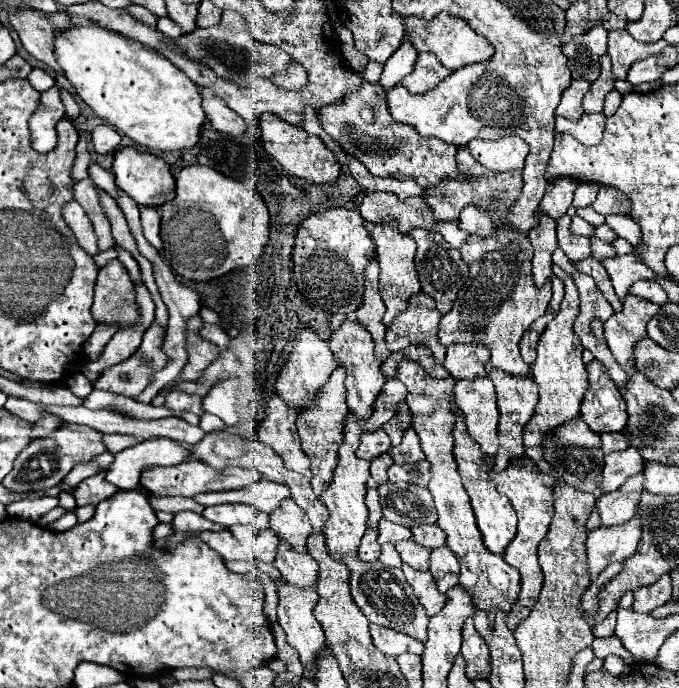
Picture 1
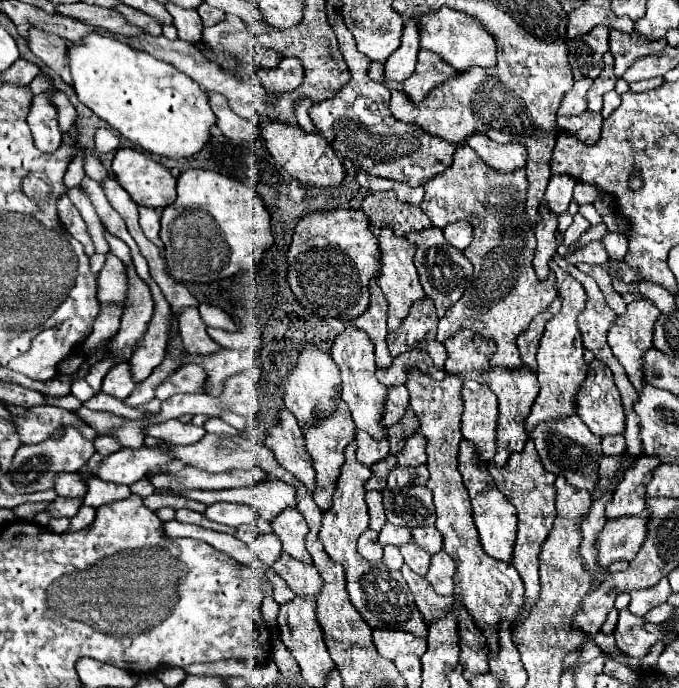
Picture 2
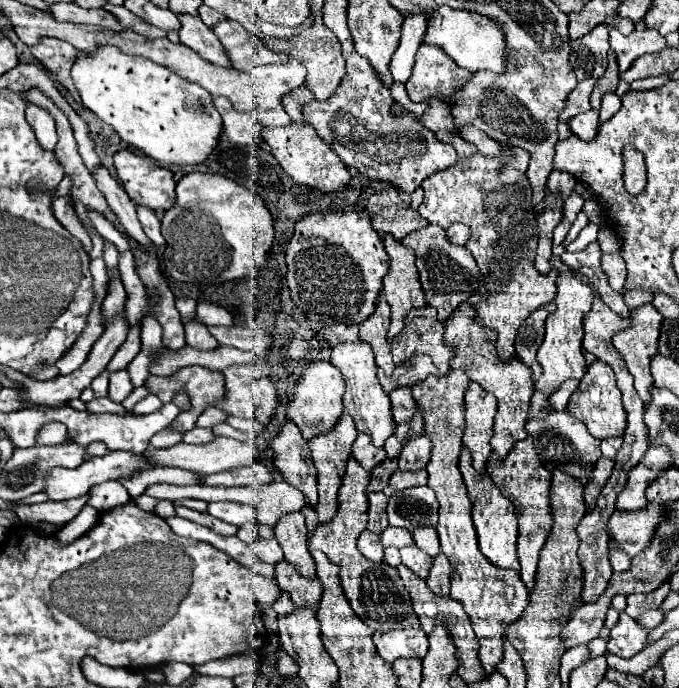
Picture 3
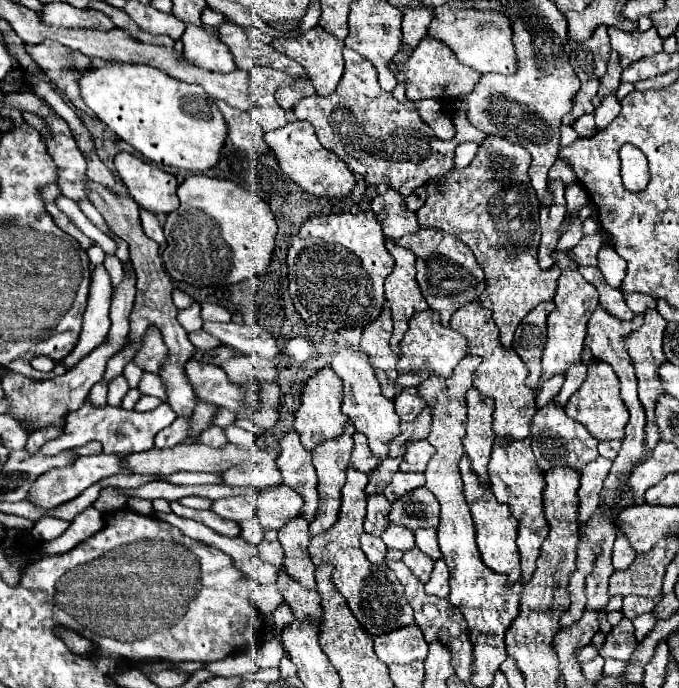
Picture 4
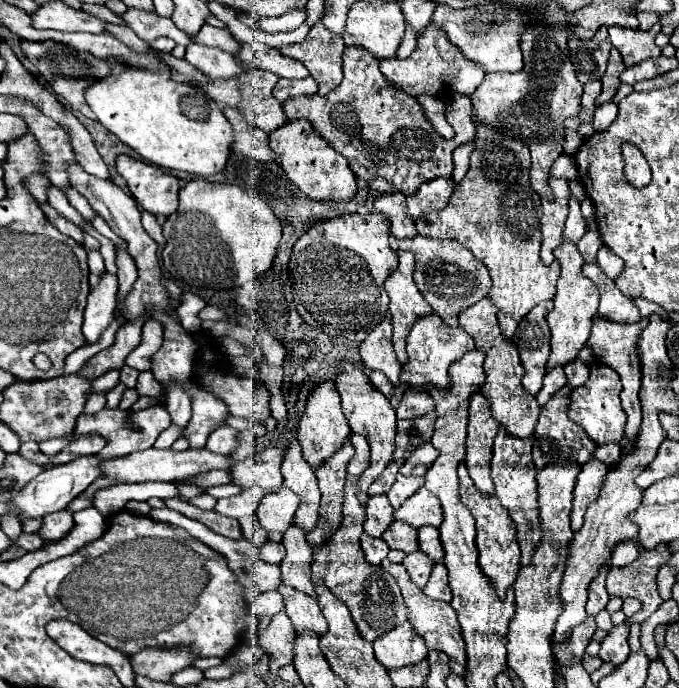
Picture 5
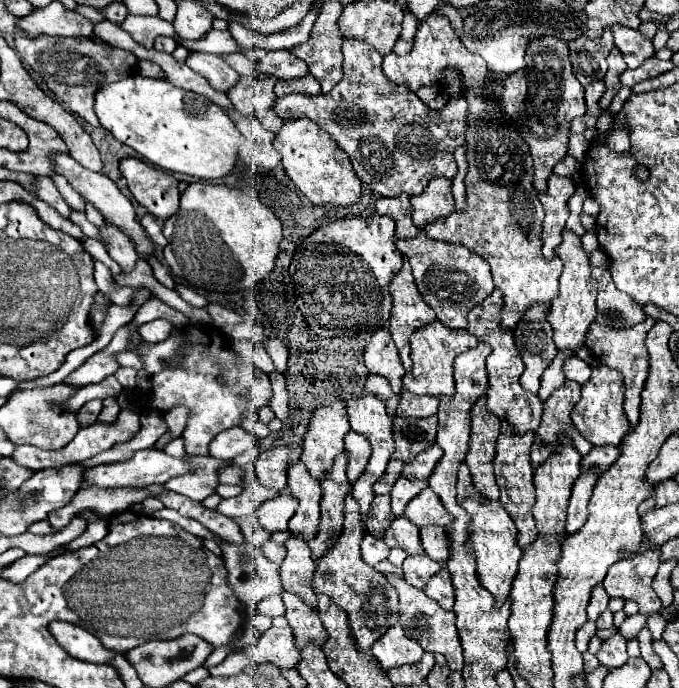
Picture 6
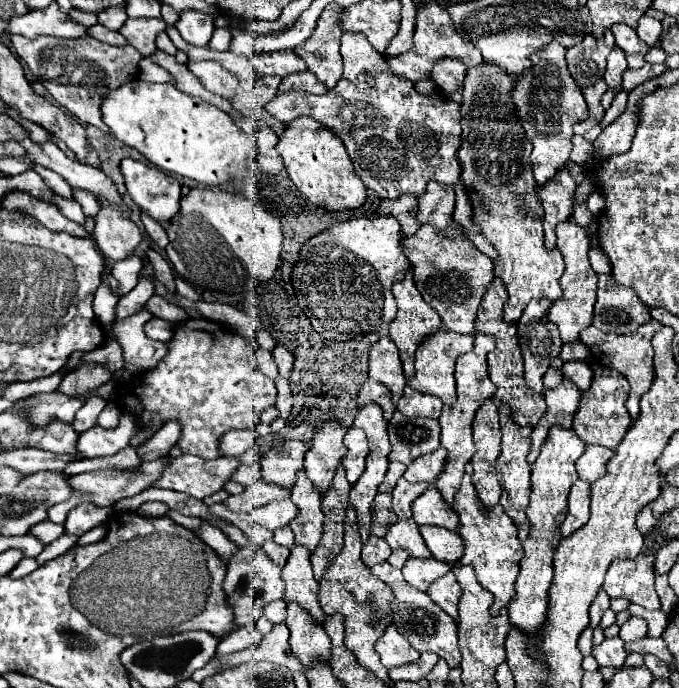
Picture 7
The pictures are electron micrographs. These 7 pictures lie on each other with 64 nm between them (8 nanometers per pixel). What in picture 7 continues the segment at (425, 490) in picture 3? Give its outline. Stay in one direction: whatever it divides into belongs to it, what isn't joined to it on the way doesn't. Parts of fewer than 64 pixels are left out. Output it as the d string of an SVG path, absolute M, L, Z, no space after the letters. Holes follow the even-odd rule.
M428 488L418 500L414 500L412 516L416 524L430 524L430 526L442 526L448 530L458 528L458 514L444 502L438 488Z

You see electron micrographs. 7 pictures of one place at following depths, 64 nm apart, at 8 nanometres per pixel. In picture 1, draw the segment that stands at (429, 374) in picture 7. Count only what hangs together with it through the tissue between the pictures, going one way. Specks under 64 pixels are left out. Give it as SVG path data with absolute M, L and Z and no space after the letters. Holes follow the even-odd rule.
M418 294L410 300L406 312L394 320L386 330L386 346L390 352L400 352L410 344L424 344L432 350L432 356L438 364L444 362L446 348L438 344L438 322L442 314L436 310L436 304L430 296Z

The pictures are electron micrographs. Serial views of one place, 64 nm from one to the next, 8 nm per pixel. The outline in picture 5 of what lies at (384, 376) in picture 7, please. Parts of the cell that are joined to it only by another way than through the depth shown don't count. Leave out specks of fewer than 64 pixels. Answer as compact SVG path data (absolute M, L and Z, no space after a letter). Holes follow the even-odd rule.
M388 316L366 336L360 346L360 358L366 368L384 372L392 386L400 384L402 366L398 364L396 352L392 348L392 324Z

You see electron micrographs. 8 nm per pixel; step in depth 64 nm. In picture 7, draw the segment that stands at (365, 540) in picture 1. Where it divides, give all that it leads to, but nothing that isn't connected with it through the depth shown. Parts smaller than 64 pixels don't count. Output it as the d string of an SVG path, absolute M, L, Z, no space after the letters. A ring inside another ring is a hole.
M370 536L366 546L362 548L362 560L366 566L374 566L374 564L382 564L388 560L392 548L388 546L388 542L384 538L376 538Z

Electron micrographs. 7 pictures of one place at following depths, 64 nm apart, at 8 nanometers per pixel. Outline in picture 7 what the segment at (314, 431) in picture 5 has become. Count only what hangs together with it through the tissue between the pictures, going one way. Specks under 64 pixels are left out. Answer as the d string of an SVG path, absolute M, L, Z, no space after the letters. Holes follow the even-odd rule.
M326 420L314 434L312 448L306 454L304 460L306 476L322 496L328 492L326 488L330 488L332 478L340 468L342 458L346 456L346 446L342 444L344 434L346 428L340 426L340 422Z

